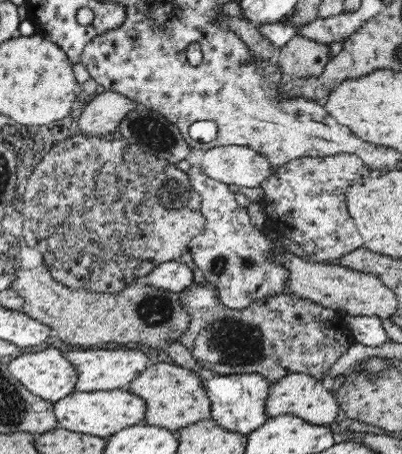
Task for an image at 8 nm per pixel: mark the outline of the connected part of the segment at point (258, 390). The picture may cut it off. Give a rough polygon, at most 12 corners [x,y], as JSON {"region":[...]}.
{"region":[[179,341],[166,352],[199,376],[211,418],[247,435],[267,421],[270,383],[259,374],[217,373]]}

